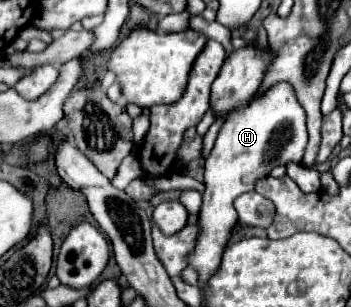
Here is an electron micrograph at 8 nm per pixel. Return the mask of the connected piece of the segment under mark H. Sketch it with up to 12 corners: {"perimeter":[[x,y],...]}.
{"perimeter":[[287,82],[223,122],[205,160],[201,290],[237,226],[235,198],[305,150]]}

